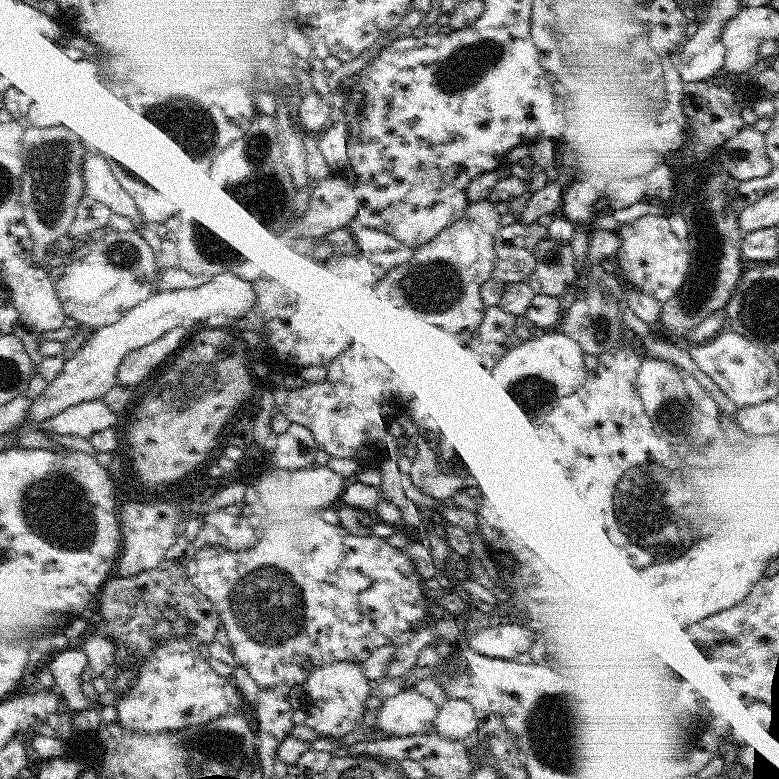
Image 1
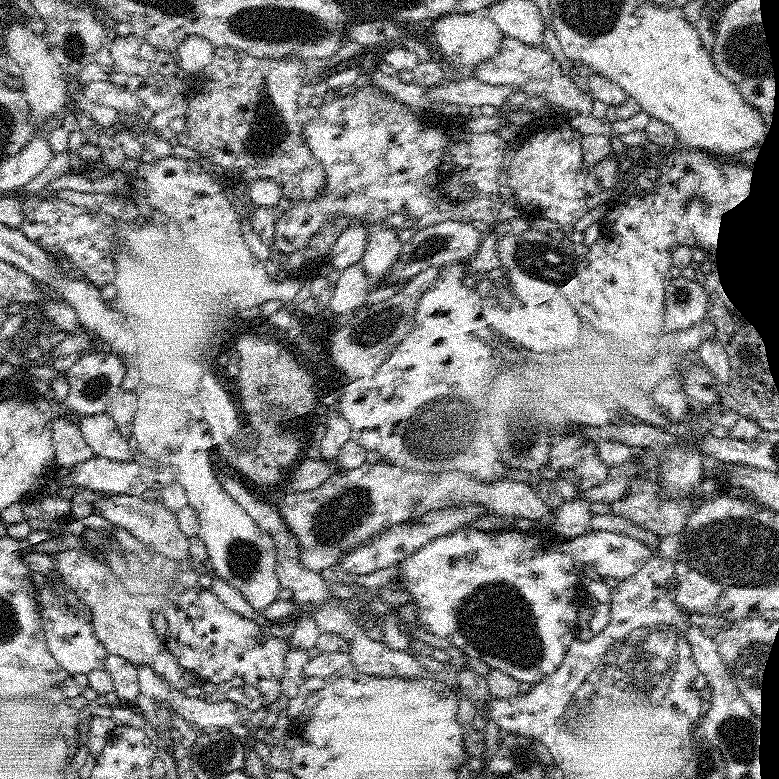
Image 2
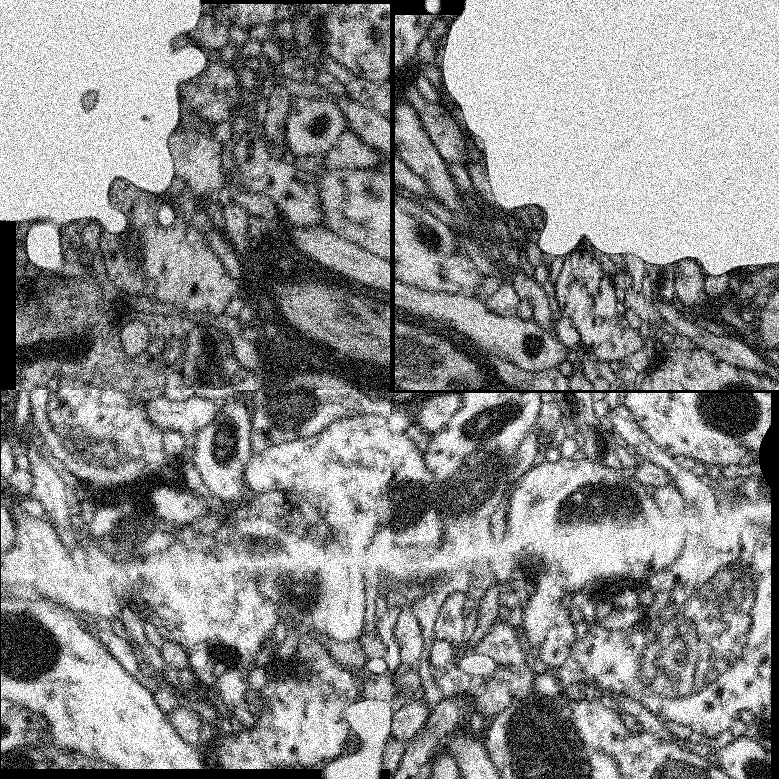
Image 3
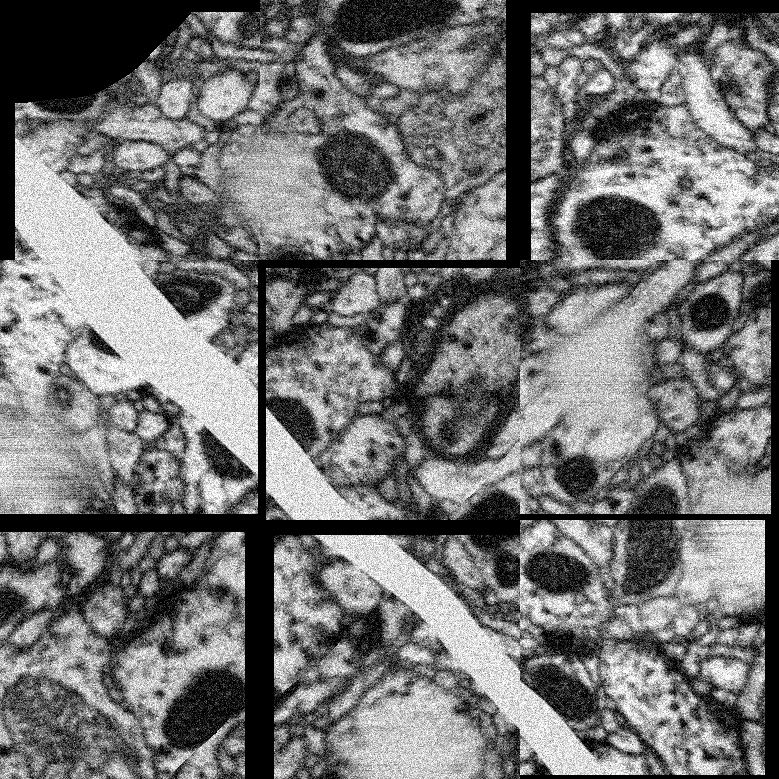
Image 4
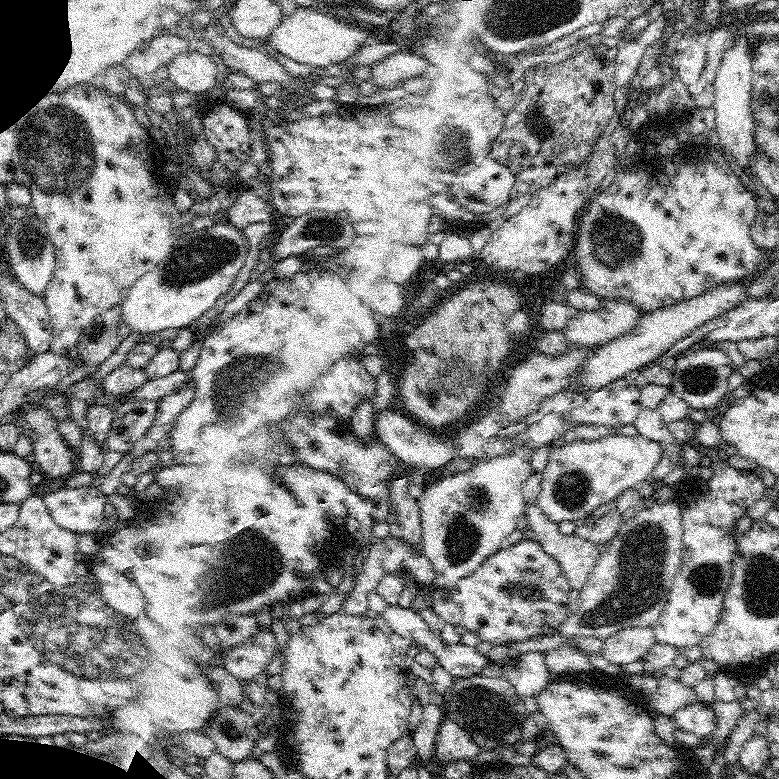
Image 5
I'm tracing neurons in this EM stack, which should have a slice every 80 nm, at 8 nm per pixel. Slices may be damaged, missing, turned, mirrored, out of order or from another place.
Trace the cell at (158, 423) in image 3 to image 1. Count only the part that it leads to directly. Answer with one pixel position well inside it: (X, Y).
(310, 488)

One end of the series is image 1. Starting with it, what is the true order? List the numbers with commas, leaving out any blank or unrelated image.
1, 4, 5, 2, 3

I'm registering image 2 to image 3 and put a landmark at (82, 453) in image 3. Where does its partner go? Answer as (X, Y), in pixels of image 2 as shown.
(399, 129)

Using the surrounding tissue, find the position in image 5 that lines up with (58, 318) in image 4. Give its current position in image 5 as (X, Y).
(135, 252)

